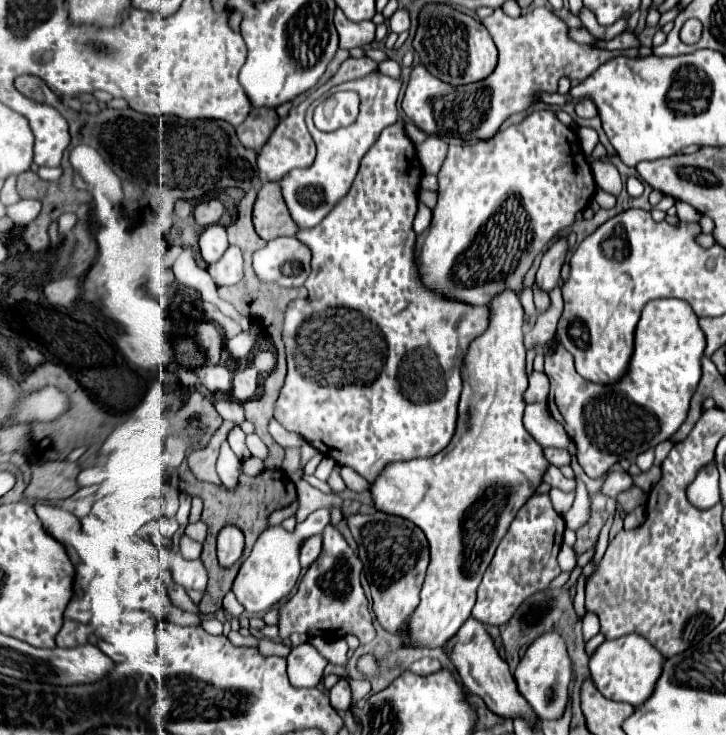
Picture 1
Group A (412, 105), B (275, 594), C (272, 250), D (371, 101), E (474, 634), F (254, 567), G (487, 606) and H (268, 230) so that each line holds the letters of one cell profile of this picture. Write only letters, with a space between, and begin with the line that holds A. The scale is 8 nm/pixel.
A
B F
C
D
E
G
H

